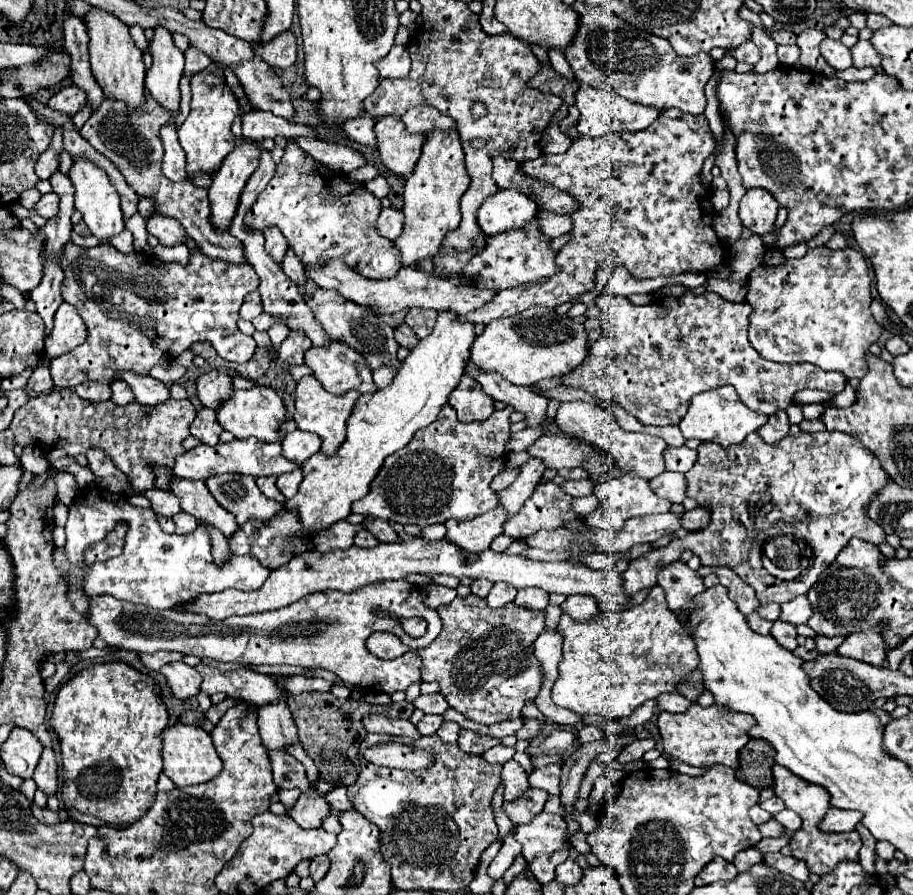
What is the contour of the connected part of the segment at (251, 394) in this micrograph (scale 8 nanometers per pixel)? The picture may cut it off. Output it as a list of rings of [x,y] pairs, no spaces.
[[[254,387],[248,391],[236,391],[232,399],[228,399],[222,409],[218,411],[218,421],[220,425],[230,431],[236,439],[248,439],[256,437],[258,441],[280,441],[282,431],[280,425],[286,419],[286,407],[282,399],[276,395],[274,389],[270,387]]]

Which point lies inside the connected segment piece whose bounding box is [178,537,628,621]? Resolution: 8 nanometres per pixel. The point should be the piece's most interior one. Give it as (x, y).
(312, 572)

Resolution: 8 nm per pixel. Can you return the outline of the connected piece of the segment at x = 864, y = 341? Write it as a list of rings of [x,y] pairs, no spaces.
[[[826,247],[808,249],[800,259],[786,259],[782,265],[758,265],[750,273],[750,343],[768,361],[812,363],[824,371],[840,371],[848,379],[862,379],[868,371],[864,355],[870,343],[878,341],[882,327],[870,313],[870,275],[866,259],[856,249],[832,251]]]

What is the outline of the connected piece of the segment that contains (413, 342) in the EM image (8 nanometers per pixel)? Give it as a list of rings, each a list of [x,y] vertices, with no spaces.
[[[400,323],[400,325],[394,329],[394,339],[396,339],[402,347],[408,347],[408,349],[414,349],[414,347],[418,345],[416,333],[414,333],[406,323]]]

